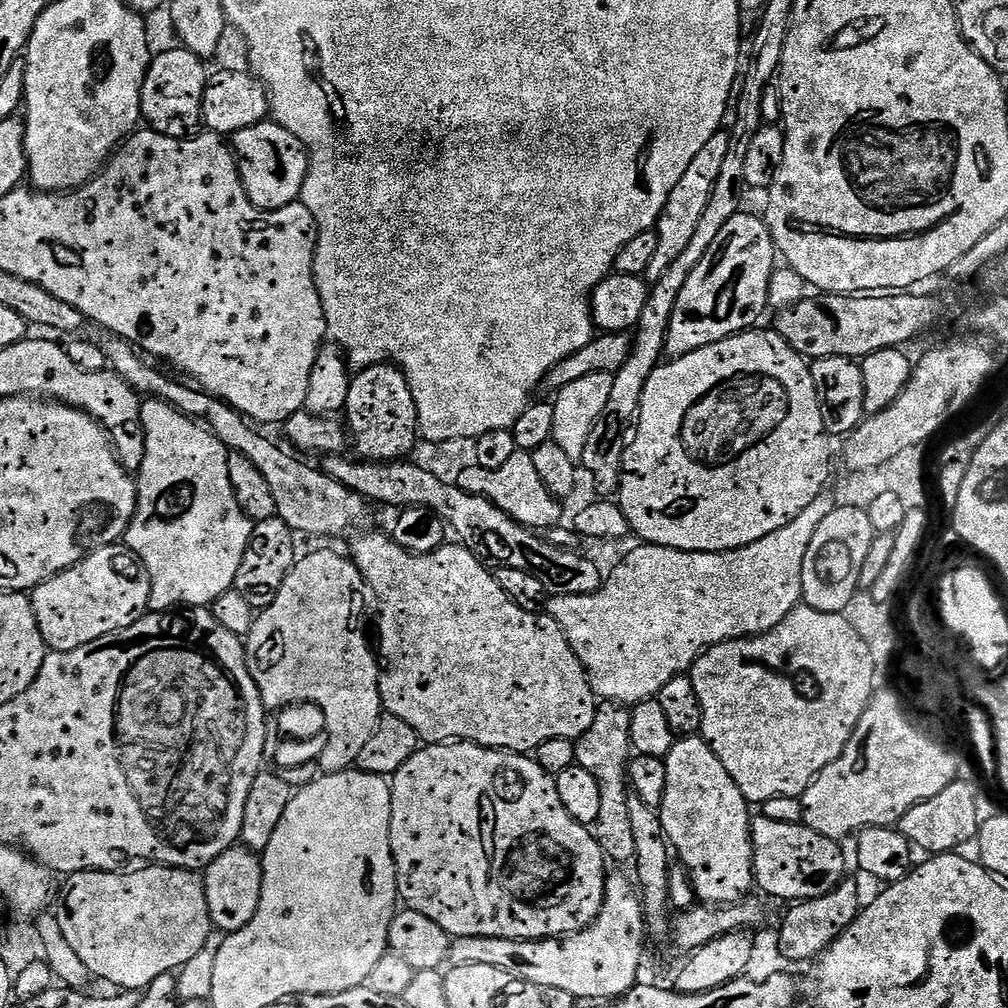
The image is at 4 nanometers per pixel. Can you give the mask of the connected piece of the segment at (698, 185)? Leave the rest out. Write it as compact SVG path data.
M721 130L698 150L698 155L694 157L694 162L690 162L690 170L682 174L678 186L670 190L670 198L660 215L660 221L655 226L656 237L658 238L658 250L654 253L654 259L650 261L650 266L645 270L643 279L654 282L666 274L670 262L686 250L690 238L694 238L694 230L698 227L698 218L702 218L702 213L706 210L706 202L710 202L710 194L714 190L714 182L718 182L718 170L722 170L722 162L726 159L726 146L728 145L728 132Z

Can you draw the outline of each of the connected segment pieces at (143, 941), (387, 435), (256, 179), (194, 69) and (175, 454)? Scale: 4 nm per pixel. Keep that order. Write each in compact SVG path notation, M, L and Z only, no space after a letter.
M149 863L136 866L133 872L73 872L64 885L59 885L54 900L54 913L63 937L82 958L88 970L97 980L113 984L116 990L143 990L158 978L158 974L175 973L210 938L214 931L210 910L206 906L204 877L190 868L169 868L167 864Z
M391 363L375 364L369 368L359 369L351 377L348 385L348 397L343 415L346 419L346 428L350 433L351 443L356 444L355 455L373 462L391 462L407 457L407 452L418 441L418 421L416 419L416 403L414 394L410 394L410 386L404 373Z
M275 122L246 126L246 130L232 133L230 147L232 155L236 157L236 169L248 201L255 208L273 212L299 201L304 178L308 173L308 156L302 142L298 142L290 130Z
M175 47L161 56L151 57L140 95L140 115L151 131L186 140L201 131L204 118L202 102L210 72L204 69L205 61L201 57L186 47Z
M145 399L140 413L146 434L146 458L138 473L136 512L127 521L123 543L146 566L152 587L148 603L151 611L210 606L222 594L233 591L253 526L253 521L238 506L230 486L229 449L203 424L197 424L165 400Z

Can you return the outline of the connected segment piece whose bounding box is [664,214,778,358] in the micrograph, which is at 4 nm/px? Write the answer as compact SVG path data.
M737 214L722 226L718 238L706 250L702 262L694 266L690 278L686 278L686 286L682 286L682 294L678 294L678 302L674 306L674 314L670 318L670 330L664 343L667 355L675 358L685 356L694 350L702 350L711 344L722 342L731 336L755 329L763 312L769 311L768 291L770 278L778 267L776 244L767 223L759 216Z

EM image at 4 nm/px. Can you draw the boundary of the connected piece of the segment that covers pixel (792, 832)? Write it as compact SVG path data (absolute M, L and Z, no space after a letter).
M763 814L757 815L752 821L755 887L787 902L822 898L822 894L830 894L846 879L844 852L840 847L837 841L810 830L802 822L774 822Z

